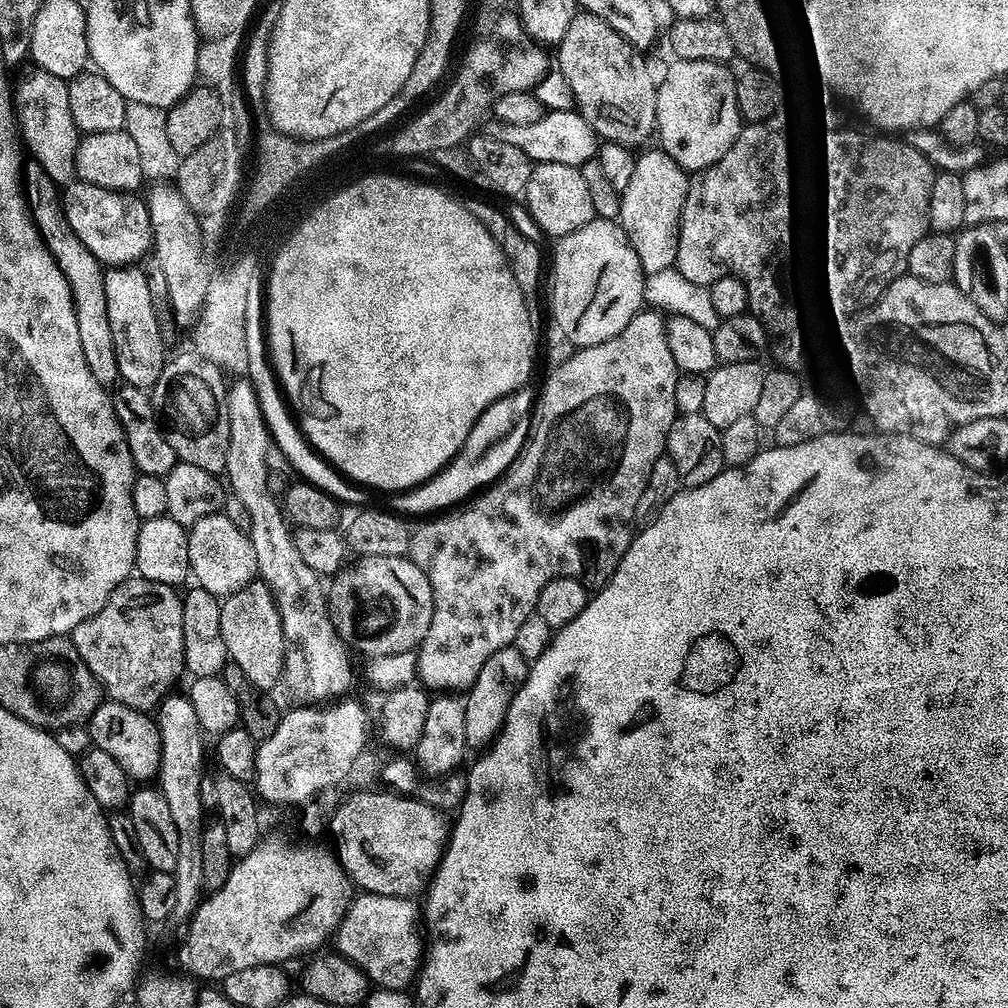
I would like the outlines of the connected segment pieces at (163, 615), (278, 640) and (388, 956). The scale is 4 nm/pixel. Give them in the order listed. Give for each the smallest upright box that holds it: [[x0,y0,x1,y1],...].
[[70,575,185,710],[222,582,284,690],[334,892,422,990]]

